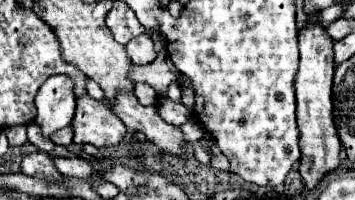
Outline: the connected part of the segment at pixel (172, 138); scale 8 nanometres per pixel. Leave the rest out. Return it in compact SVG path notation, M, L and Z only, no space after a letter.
M120 93L120 97L116 97L116 105L110 105L110 101L104 99L104 105L112 109L130 131L142 131L148 141L158 145L164 153L184 155L188 159L192 157L192 143L186 143L182 139L180 127L164 123L160 119L156 105L140 105L134 93Z

